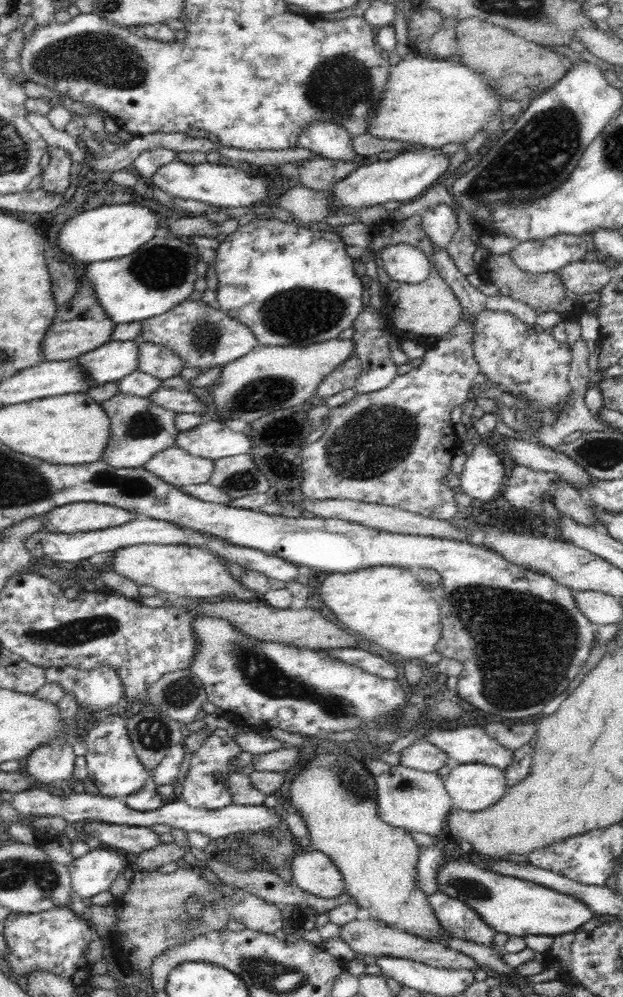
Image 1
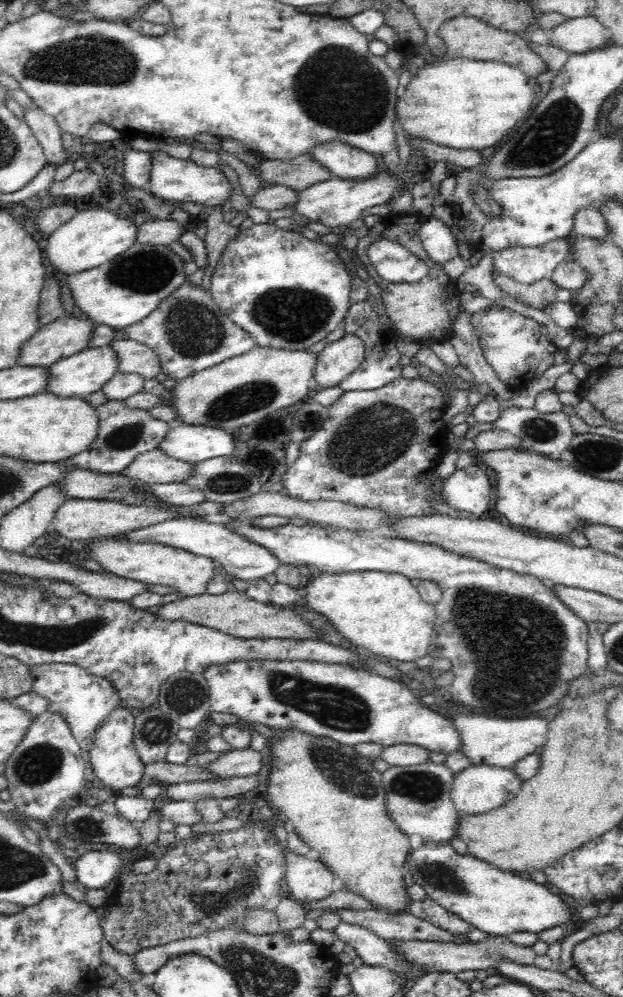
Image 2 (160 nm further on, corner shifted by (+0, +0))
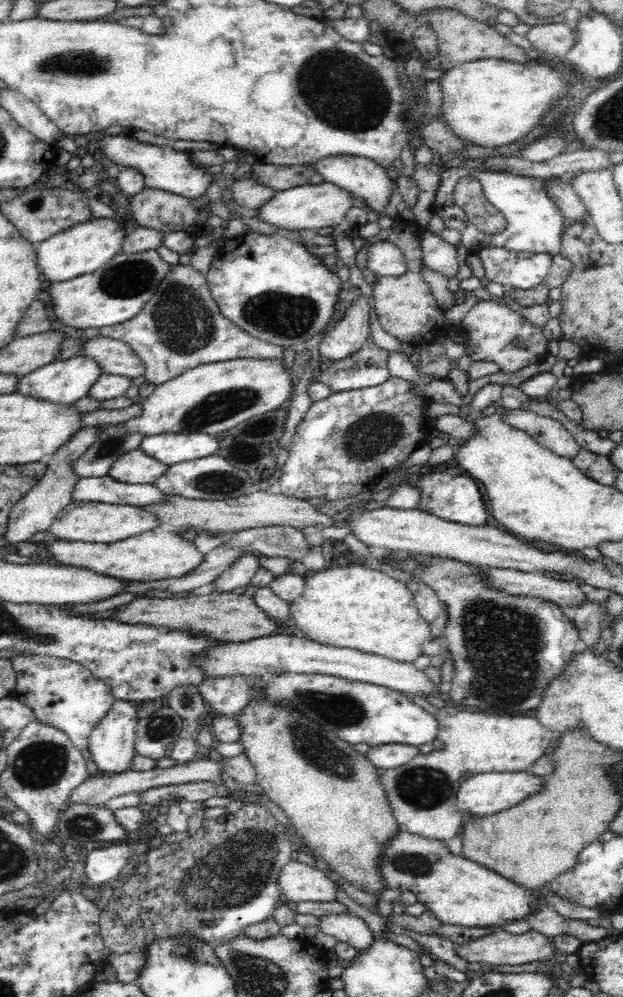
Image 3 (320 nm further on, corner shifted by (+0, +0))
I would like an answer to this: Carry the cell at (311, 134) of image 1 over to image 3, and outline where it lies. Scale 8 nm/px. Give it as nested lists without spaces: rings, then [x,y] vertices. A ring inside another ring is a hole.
[[[342,154],[342,156],[330,156],[328,158],[320,158],[318,162],[313,164],[317,173],[329,183],[339,186],[342,190],[356,196],[358,201],[365,200],[365,204],[369,206],[374,212],[385,216],[386,206],[388,200],[392,196],[394,190],[394,183],[388,176],[387,170],[376,164],[373,160],[362,156],[350,156],[349,154]]]

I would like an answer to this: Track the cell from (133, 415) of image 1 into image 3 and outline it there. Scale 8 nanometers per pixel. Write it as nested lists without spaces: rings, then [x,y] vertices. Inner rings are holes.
[[[120,422],[98,424],[98,439],[74,462],[72,471],[83,478],[108,475],[112,464],[126,452],[140,448],[144,440],[139,432],[127,432]]]

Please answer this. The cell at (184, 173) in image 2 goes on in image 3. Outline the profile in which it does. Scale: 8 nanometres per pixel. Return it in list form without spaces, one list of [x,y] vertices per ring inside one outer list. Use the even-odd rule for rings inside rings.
[[[106,135],[98,138],[99,150],[114,164],[126,168],[129,166],[142,173],[147,187],[171,192],[186,198],[204,195],[213,180],[214,170],[202,168],[192,163],[187,151],[179,151],[171,147],[151,145],[138,141],[131,135]]]

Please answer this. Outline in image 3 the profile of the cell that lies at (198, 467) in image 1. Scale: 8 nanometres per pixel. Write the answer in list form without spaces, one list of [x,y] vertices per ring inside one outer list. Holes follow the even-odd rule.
[[[136,449],[122,454],[112,464],[107,476],[122,483],[154,484],[160,476],[166,474],[168,468],[170,465],[164,465]]]

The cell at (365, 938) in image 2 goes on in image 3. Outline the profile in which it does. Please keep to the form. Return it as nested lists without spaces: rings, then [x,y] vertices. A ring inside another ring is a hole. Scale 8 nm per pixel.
[[[332,913],[320,917],[320,931],[335,937],[354,947],[358,952],[370,950],[370,944],[376,940],[374,933],[368,928],[362,918],[356,918],[348,913]]]

